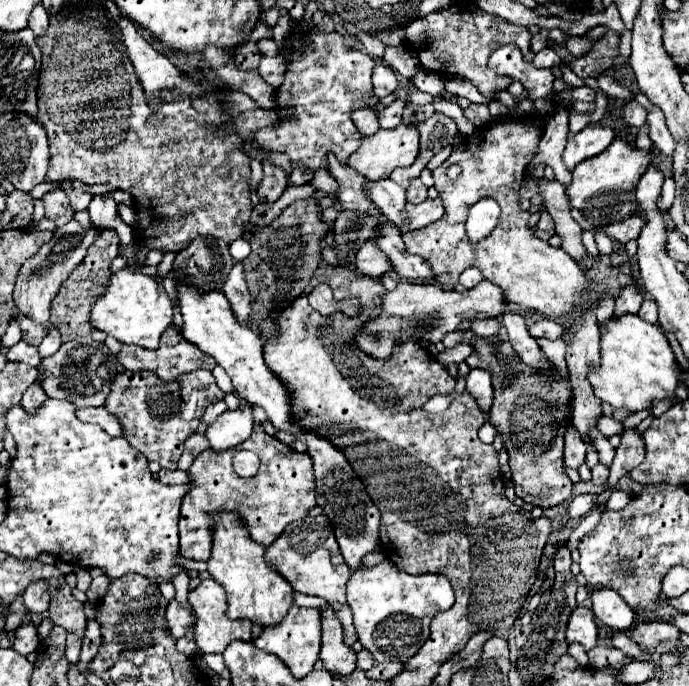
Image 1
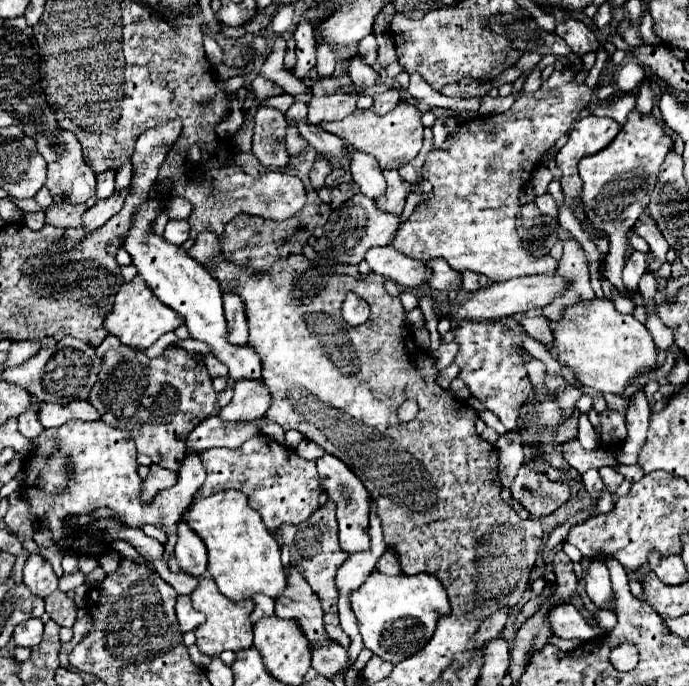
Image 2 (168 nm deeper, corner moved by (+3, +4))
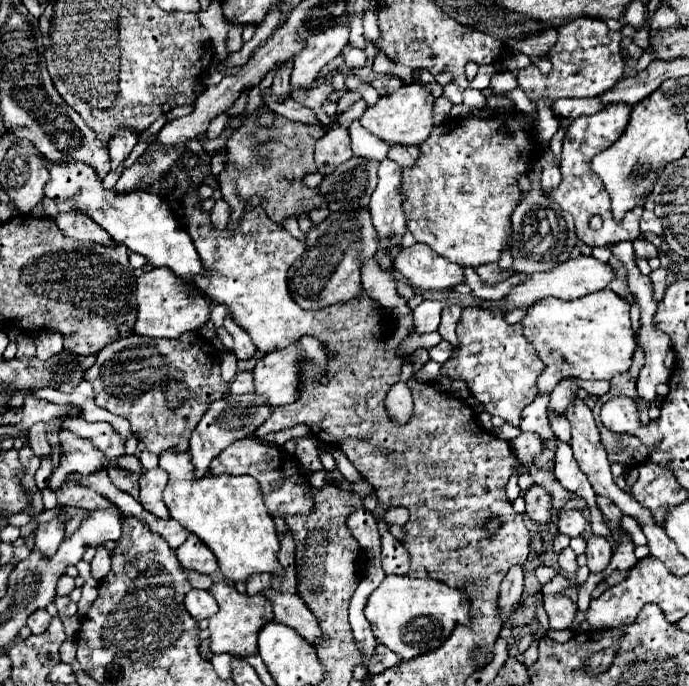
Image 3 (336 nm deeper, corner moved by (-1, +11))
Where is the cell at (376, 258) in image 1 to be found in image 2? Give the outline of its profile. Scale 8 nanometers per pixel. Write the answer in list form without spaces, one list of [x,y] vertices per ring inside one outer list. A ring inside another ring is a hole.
[[[392,246],[370,248],[366,254],[366,262],[370,264],[374,274],[380,274],[388,280],[394,280],[398,286],[412,290],[428,284],[432,272],[422,260],[408,258]]]

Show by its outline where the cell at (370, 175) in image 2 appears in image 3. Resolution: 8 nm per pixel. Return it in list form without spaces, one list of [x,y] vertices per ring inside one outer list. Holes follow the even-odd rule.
[[[358,121],[350,125],[350,137],[352,137],[352,151],[356,157],[364,157],[370,161],[384,161],[388,155],[388,145],[368,133]]]

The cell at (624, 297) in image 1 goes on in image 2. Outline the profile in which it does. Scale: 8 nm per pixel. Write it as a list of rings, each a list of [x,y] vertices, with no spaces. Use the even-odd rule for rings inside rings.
[[[632,252],[628,256],[628,262],[626,262],[626,268],[624,268],[624,284],[630,288],[630,290],[638,290],[638,282],[640,282],[640,276],[646,272],[646,254],[642,252]]]

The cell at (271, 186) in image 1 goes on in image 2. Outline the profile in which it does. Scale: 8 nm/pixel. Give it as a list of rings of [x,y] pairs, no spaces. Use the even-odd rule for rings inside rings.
[[[260,106],[254,120],[254,146],[252,152],[264,166],[288,166],[288,152],[286,152],[286,118],[282,112]]]

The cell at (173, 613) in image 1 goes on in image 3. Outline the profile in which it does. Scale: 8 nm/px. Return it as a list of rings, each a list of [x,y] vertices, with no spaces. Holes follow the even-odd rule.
[[[190,589],[190,591],[186,593],[184,605],[186,605],[186,611],[188,611],[196,621],[208,619],[208,617],[212,617],[212,615],[218,611],[218,603],[216,603],[214,597],[212,597],[208,591],[204,591],[204,589]]]

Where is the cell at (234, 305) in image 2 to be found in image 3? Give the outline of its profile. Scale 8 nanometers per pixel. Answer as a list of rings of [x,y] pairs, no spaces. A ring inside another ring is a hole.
[[[226,313],[226,317],[224,317],[224,327],[234,337],[234,349],[232,351],[236,353],[236,357],[238,359],[250,359],[256,353],[256,347],[254,347],[250,335],[234,321],[234,317],[230,313]]]

